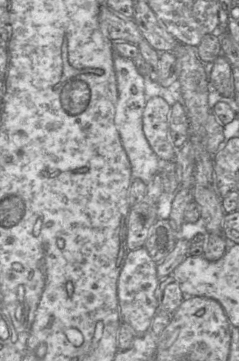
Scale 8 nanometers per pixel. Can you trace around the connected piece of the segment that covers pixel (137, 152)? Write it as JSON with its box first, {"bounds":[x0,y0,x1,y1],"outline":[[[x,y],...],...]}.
{"bounds":[113,53,160,184],"outline":[[[113,53],[118,99],[115,107],[115,124],[118,138],[130,163],[133,179],[140,179],[146,184],[159,173],[160,159],[150,147],[143,131],[143,111],[146,105],[144,79],[138,72],[134,61]]]}

